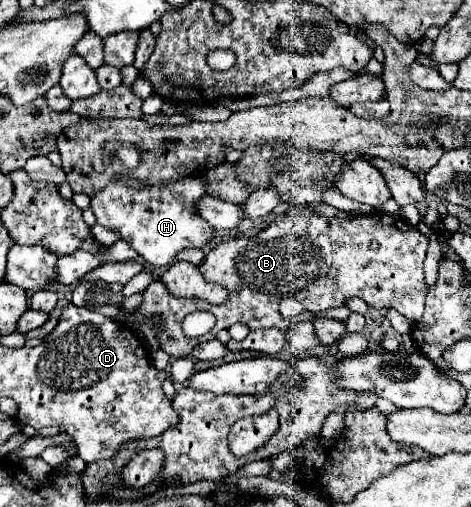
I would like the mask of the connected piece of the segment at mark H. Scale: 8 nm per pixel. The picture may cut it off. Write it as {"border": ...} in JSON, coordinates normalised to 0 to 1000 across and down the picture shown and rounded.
{"border":[[[414,347],[372,359],[346,359],[321,371],[312,371],[308,363],[295,363],[295,371],[278,371],[278,355],[261,363],[261,355],[240,351],[219,379],[193,391],[193,410],[206,442],[261,465],[261,473],[274,477],[308,517],[342,529],[367,521],[384,493],[431,489],[448,473],[456,454],[410,418],[410,406],[431,383],[431,355]]]}

